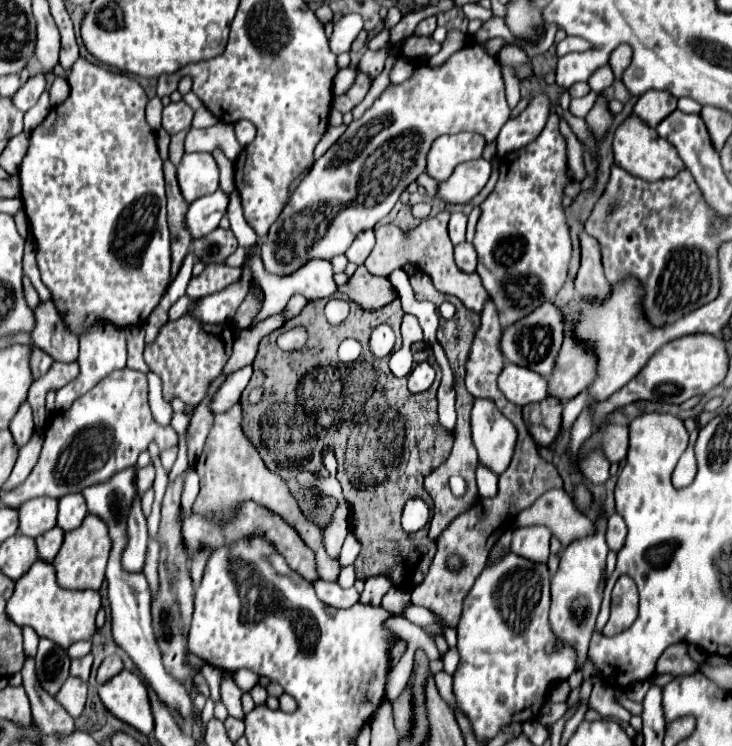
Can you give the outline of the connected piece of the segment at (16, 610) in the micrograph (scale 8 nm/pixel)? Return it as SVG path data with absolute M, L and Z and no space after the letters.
M36 560L30 570L16 580L14 594L6 604L6 616L20 628L30 626L40 638L48 638L60 648L68 648L78 640L88 640L96 632L94 618L100 610L100 594L96 590L64 590L56 584L56 570L50 562Z

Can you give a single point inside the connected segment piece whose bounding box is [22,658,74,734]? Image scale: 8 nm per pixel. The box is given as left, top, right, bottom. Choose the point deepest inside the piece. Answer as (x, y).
(49, 715)

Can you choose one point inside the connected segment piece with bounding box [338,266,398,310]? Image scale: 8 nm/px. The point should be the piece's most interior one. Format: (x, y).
(370, 292)

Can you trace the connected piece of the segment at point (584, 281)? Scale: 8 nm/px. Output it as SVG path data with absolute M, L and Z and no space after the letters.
M586 232L580 234L580 270L574 280L578 296L594 296L604 298L610 292L610 282L604 276L602 260L600 260L600 246L596 238L588 236Z

